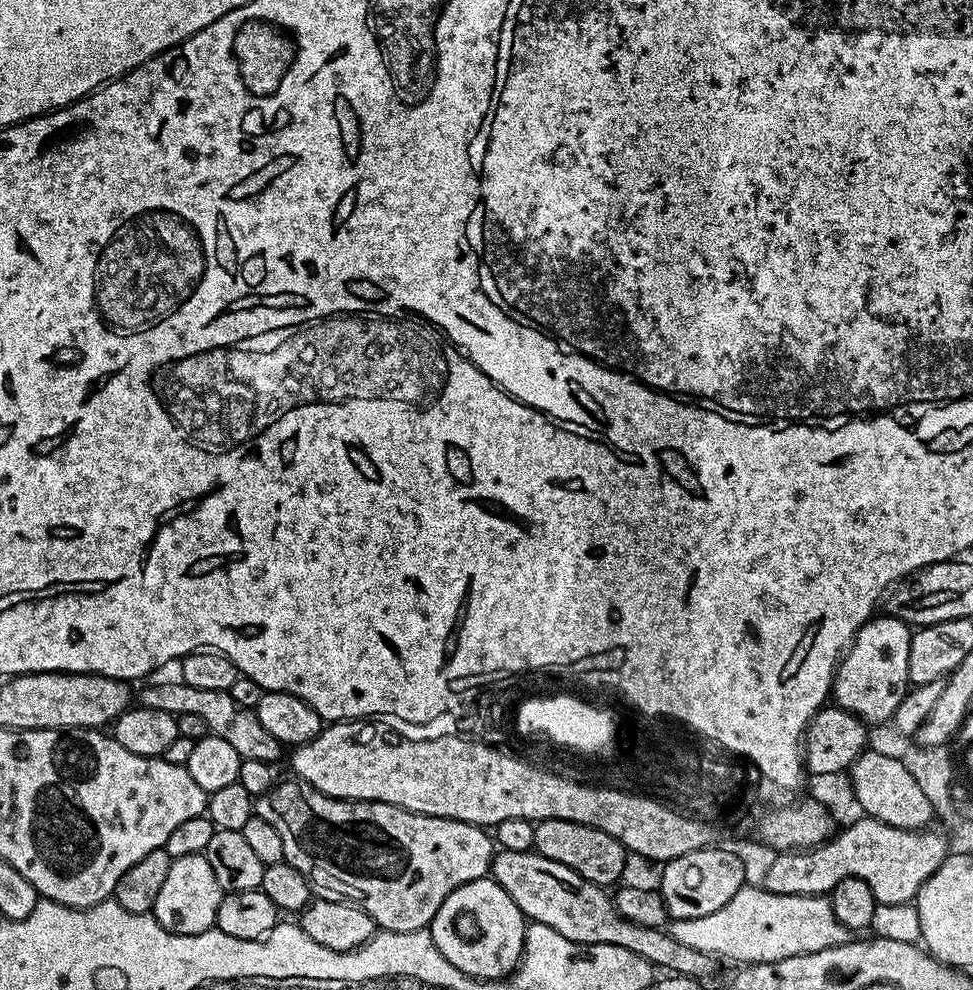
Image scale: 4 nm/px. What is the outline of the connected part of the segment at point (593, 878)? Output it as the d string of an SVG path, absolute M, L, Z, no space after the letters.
M541 820L534 830L534 851L539 856L550 858L550 862L562 862L570 866L582 878L601 886L615 885L624 872L624 863L630 860L629 853L610 834L594 826L586 826L569 820Z

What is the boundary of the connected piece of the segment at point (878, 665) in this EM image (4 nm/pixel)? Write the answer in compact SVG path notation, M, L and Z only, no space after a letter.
M880 615L860 627L851 648L843 653L832 677L831 695L834 700L836 696L835 703L853 716L860 717L869 726L884 724L887 720L889 723L905 694L910 691L906 666L910 662L913 629L897 616Z

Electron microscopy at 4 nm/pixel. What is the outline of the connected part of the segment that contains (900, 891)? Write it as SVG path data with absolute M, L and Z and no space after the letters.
M859 818L849 828L835 833L831 838L815 848L782 852L773 855L772 865L764 872L762 887L765 892L774 894L798 894L799 896L822 896L831 893L842 878L862 878L870 890L874 890L877 904L906 904L915 901L920 888L932 877L934 870L942 866L944 859L950 854L948 840L940 832L933 830L902 830L894 826L886 826L882 822L871 818Z

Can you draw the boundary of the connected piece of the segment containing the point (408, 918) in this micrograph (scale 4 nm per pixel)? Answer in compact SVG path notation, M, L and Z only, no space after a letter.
M281 779L273 784L270 790L266 790L266 794L255 797L255 815L261 816L266 822L270 822L270 826L274 826L274 830L278 830L278 834L282 838L282 850L286 863L294 866L294 870L302 873L317 889L325 888L328 891L325 893L331 894L333 897L360 905L362 910L366 910L366 914L370 914L370 918L376 923L377 929L386 932L413 932L419 928L427 929L432 923L434 914L438 914L442 902L450 893L458 890L458 886L469 884L475 880L483 880L489 875L494 855L494 840L489 833L488 836L484 833L487 831L479 824L467 824L461 820L447 820L437 816L423 816L417 812L408 812L404 808L395 808L392 804L383 804L377 800L339 800L333 796L322 794L304 780L291 779Z

